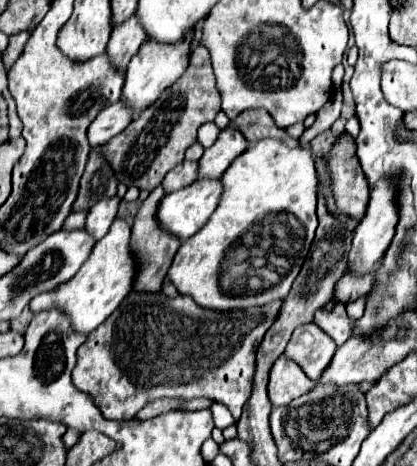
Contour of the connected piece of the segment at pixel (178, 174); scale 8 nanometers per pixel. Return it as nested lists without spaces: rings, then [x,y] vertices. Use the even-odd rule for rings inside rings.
[[[181,162],[179,166],[175,166],[175,170],[171,170],[171,174],[167,174],[167,178],[163,180],[165,192],[175,192],[175,190],[195,182],[197,180],[197,168],[199,168],[197,162]]]

